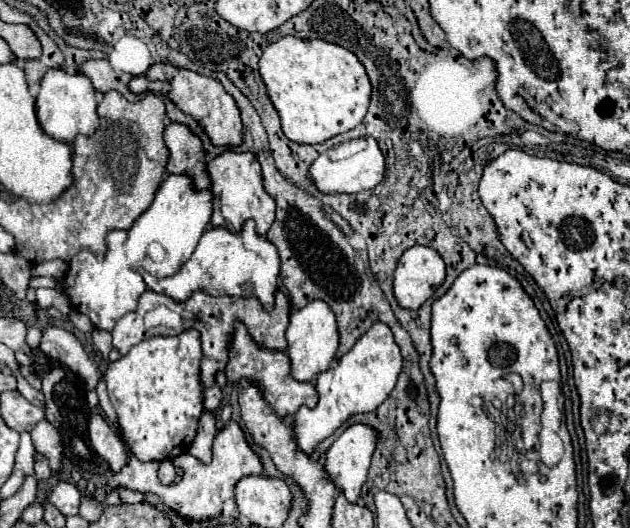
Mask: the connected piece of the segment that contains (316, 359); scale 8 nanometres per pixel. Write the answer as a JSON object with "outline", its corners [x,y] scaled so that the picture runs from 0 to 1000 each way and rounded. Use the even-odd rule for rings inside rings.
{"outline":[[[498,568],[498,576],[489,576],[486,583],[463,587],[460,614],[454,625],[454,644],[457,644],[454,670],[460,674],[460,689],[463,689],[460,708],[467,720],[495,723],[508,705],[521,701],[537,663],[537,621],[533,621],[530,591],[524,591],[524,580],[511,568]]]}

